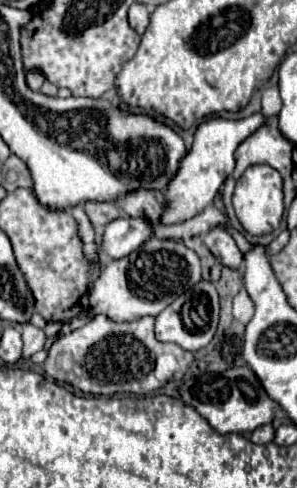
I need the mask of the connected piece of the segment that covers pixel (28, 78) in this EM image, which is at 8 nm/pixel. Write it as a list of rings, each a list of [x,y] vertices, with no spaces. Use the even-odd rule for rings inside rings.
[[[25,70],[25,82],[31,90],[37,92],[41,88],[41,84],[45,82],[45,76],[39,70]]]

